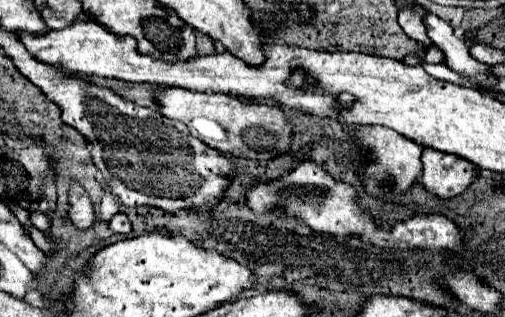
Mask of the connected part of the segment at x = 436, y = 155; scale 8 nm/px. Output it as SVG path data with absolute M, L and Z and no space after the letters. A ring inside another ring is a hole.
M425 148L422 156L422 177L420 183L434 195L450 199L460 195L474 179L476 165L432 148Z

